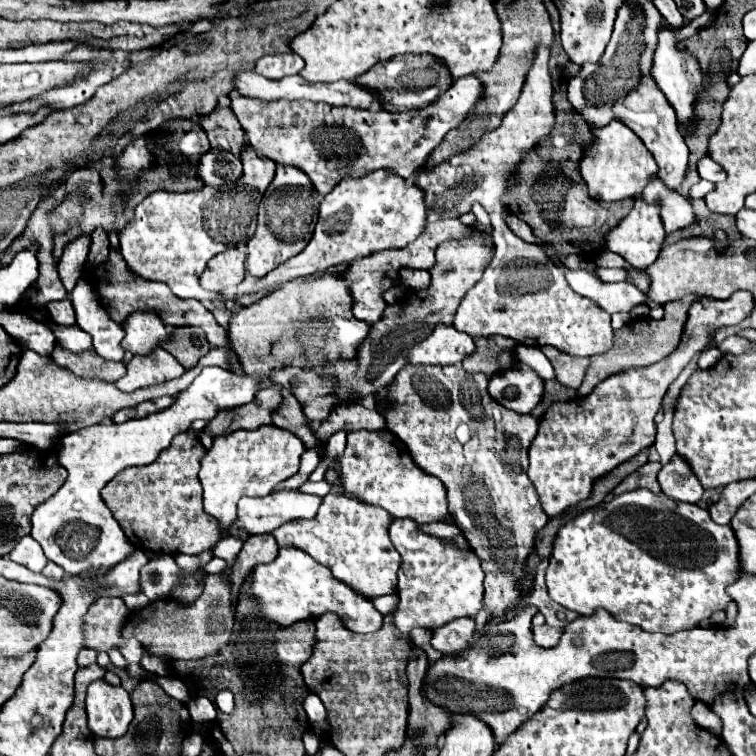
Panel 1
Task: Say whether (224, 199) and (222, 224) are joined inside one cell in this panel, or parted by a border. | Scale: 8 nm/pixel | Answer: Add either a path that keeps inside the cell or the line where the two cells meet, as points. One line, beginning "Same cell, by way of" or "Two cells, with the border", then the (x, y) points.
Same cell, by way of (224, 212)

